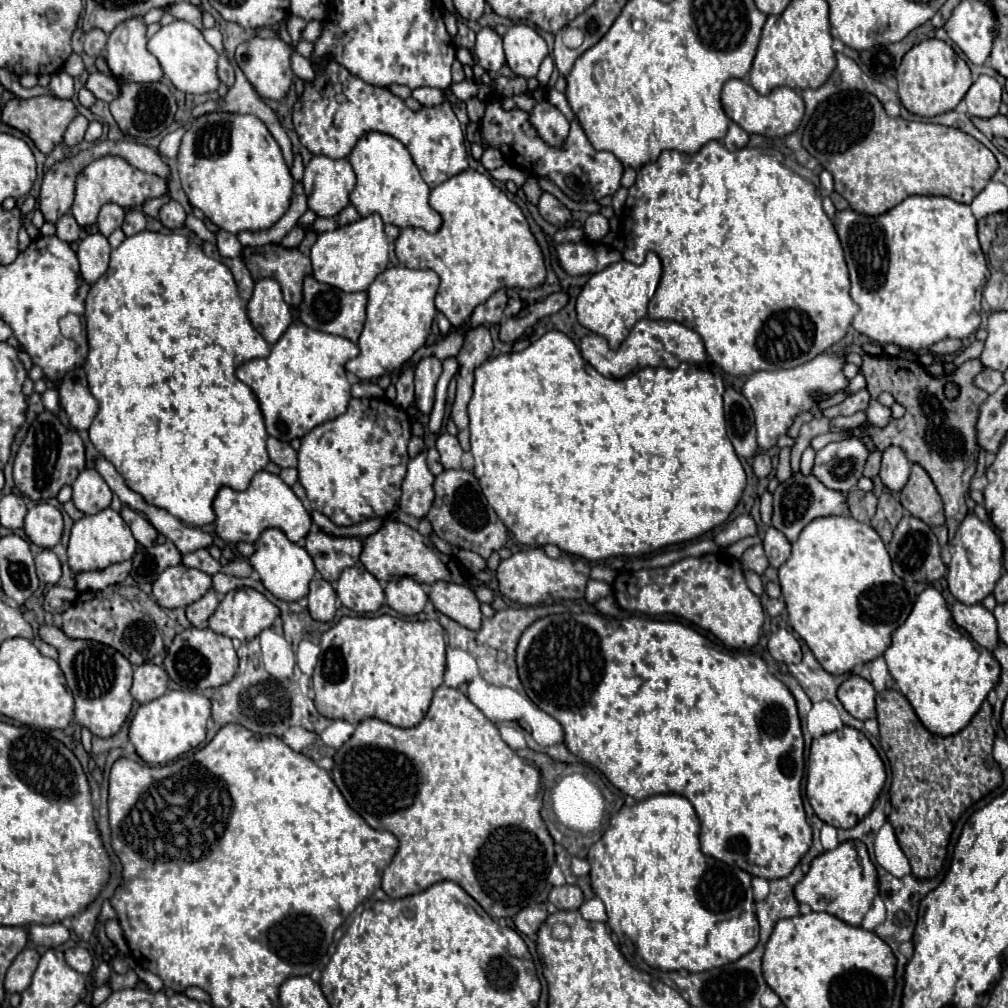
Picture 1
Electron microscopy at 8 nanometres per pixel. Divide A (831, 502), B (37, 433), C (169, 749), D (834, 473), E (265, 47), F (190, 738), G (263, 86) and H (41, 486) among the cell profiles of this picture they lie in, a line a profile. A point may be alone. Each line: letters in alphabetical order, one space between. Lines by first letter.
A
B H
C F
D
E G

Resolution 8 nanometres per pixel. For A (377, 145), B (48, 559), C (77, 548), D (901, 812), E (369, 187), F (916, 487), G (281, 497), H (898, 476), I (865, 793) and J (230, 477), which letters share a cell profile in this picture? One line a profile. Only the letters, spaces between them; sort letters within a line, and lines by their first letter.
A E
B
C
D
F
G
H
I
J

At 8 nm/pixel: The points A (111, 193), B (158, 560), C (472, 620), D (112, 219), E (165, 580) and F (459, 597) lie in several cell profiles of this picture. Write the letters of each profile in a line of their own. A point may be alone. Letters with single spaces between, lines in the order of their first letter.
A
B
C F
D
E

